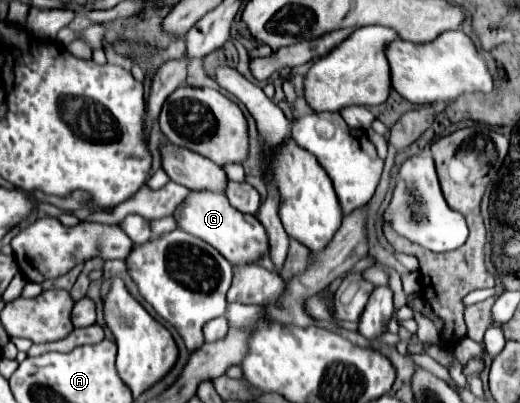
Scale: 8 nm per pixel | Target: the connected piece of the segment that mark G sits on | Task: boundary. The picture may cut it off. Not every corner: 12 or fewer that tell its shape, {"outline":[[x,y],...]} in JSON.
{"outline":[[190,192],[178,228],[232,266],[270,250],[258,218],[220,192]]}

